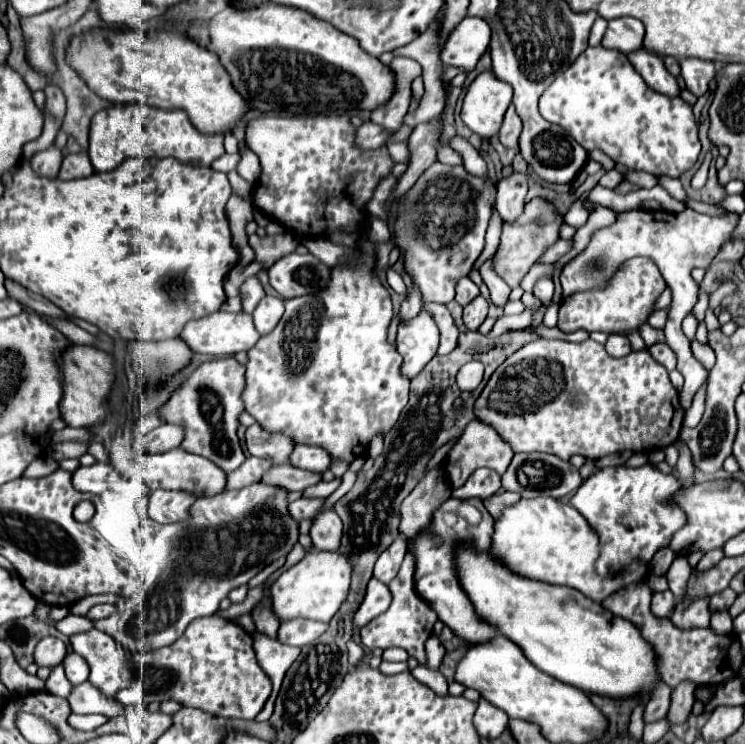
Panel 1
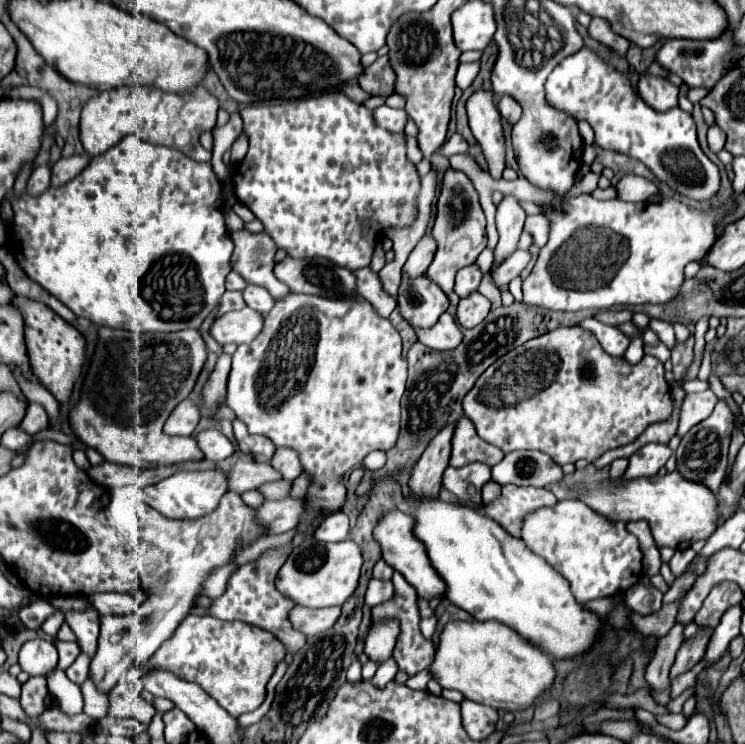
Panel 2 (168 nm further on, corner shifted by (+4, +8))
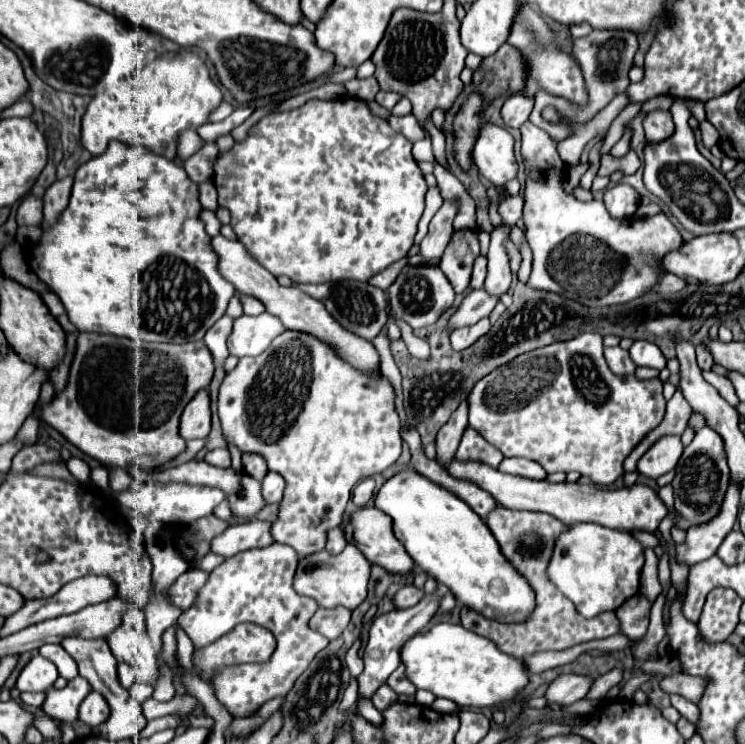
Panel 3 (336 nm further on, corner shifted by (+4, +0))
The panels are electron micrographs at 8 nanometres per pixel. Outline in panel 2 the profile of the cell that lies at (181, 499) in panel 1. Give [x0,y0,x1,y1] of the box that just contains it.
[145,469,229,519]

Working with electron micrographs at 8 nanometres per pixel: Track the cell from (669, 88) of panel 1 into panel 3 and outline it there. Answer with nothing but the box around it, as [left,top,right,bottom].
[643,111,675,143]

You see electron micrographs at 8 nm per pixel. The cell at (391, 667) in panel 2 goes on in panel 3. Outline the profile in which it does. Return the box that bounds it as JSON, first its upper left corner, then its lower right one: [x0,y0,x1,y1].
[371,685,397,711]

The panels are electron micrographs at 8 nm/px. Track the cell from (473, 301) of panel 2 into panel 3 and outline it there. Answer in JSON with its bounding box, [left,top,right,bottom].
[451,319,491,351]

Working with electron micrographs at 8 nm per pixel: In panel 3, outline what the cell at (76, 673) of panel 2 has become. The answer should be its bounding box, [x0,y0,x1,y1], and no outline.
[41,675,91,721]

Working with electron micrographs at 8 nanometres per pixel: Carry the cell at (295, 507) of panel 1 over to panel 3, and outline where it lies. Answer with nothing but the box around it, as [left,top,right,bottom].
[209,521,271,557]

